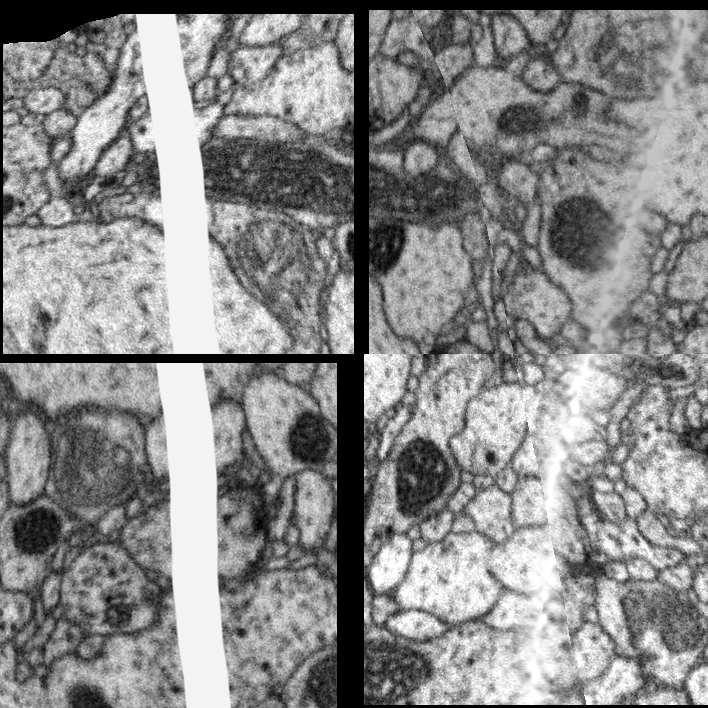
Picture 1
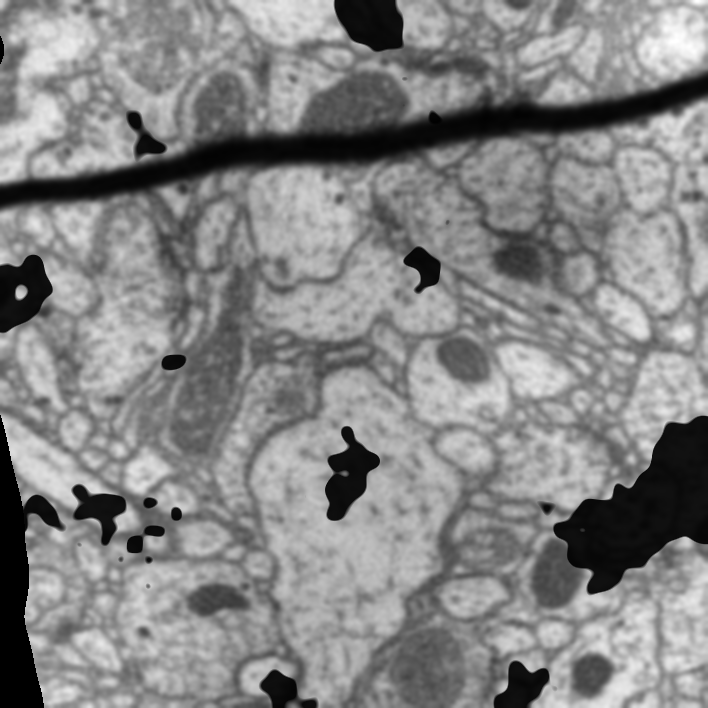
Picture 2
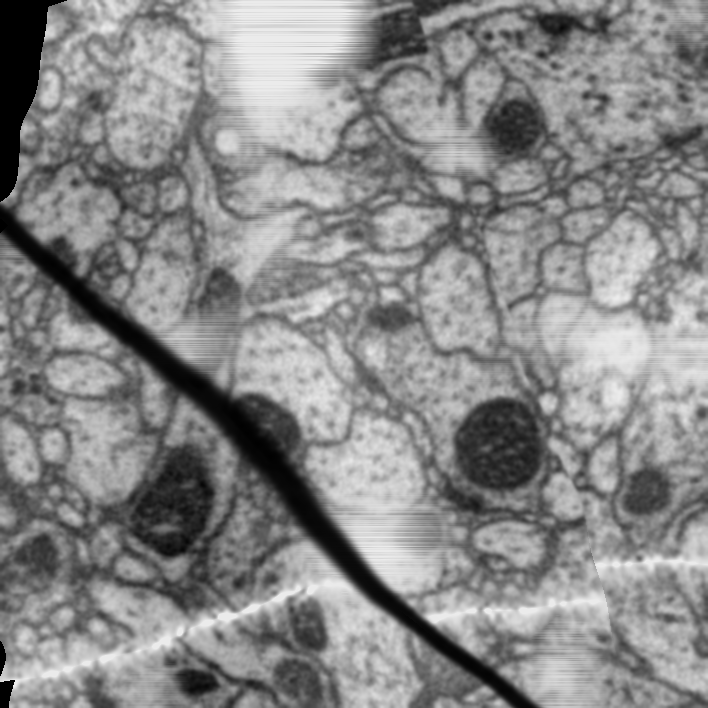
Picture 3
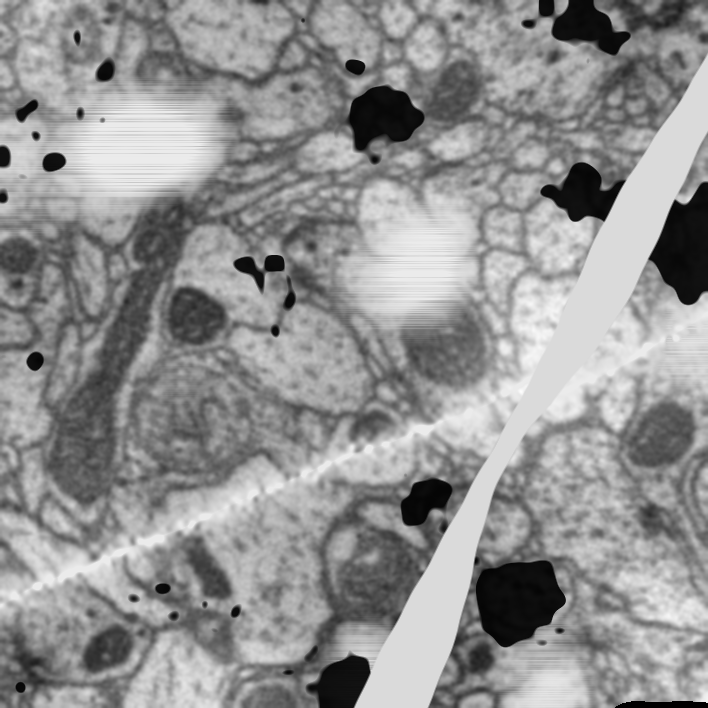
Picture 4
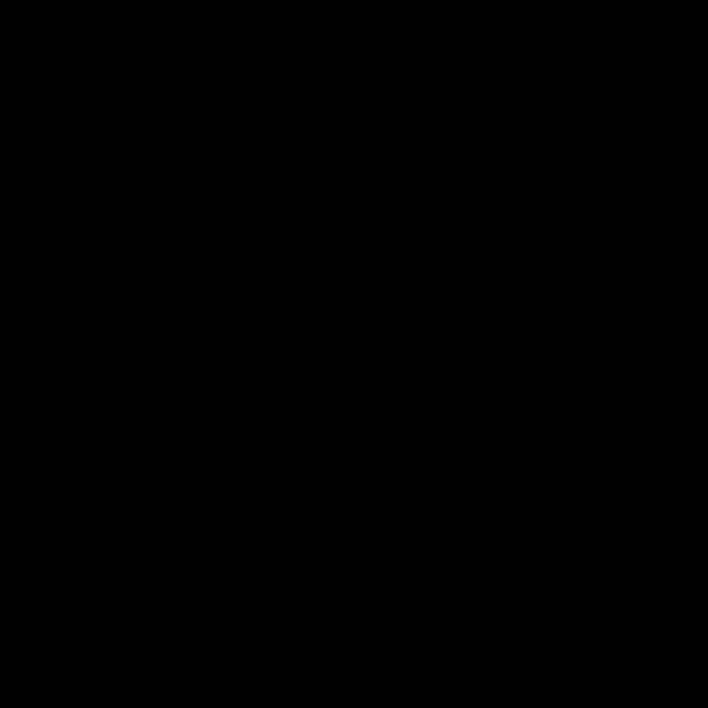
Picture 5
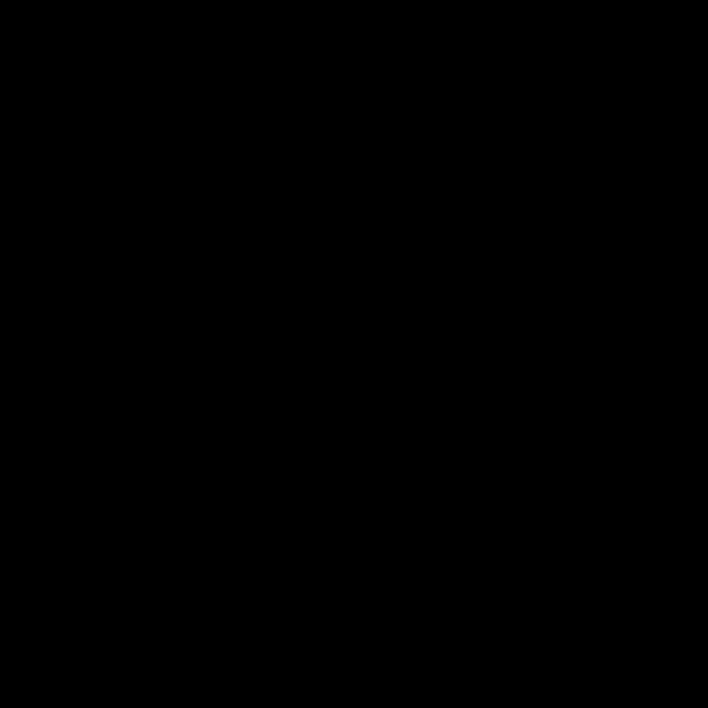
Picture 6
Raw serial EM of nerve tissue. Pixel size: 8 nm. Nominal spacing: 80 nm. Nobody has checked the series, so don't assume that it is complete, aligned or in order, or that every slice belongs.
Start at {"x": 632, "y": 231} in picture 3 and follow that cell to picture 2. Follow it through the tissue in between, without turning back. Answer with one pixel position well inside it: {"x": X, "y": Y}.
{"x": 647, "y": 180}

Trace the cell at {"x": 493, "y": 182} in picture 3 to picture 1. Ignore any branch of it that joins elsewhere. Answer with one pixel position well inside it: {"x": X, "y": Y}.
{"x": 597, "y": 390}

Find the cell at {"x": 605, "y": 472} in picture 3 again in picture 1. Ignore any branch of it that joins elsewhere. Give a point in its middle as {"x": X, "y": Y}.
{"x": 422, "y": 627}

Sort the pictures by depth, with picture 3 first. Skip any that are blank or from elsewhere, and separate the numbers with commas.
3, 4, 1, 2

